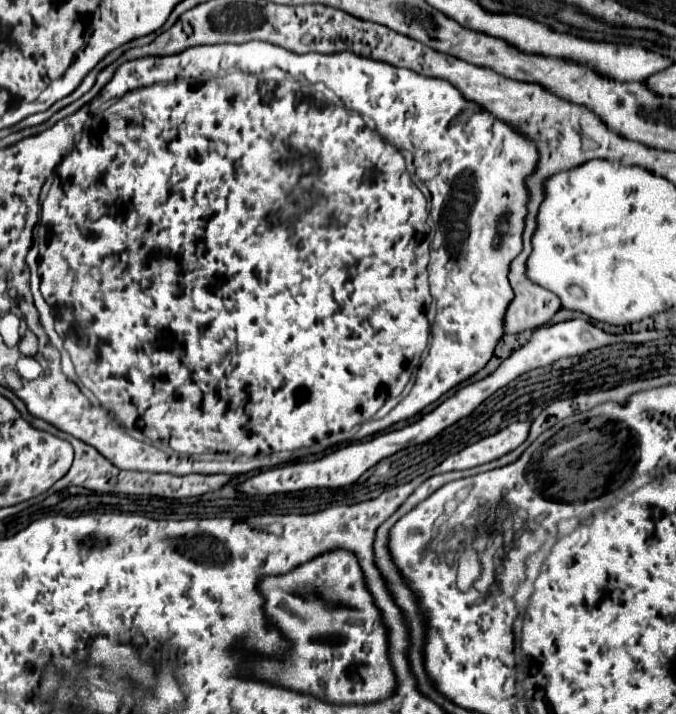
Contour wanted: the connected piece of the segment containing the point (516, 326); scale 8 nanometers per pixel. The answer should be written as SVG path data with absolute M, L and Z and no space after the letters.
M530 281L510 283L514 289L514 299L506 313L506 333L522 333L526 329L536 329L552 319L552 315L562 307L560 299Z

